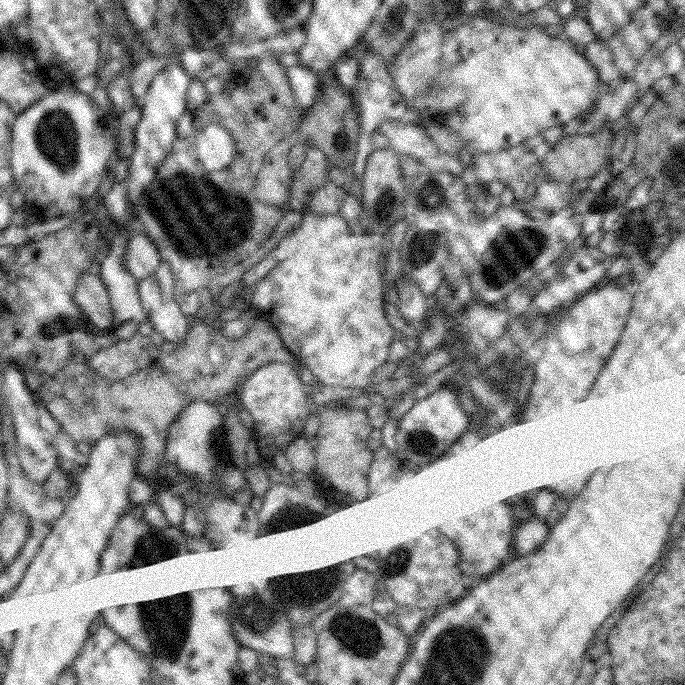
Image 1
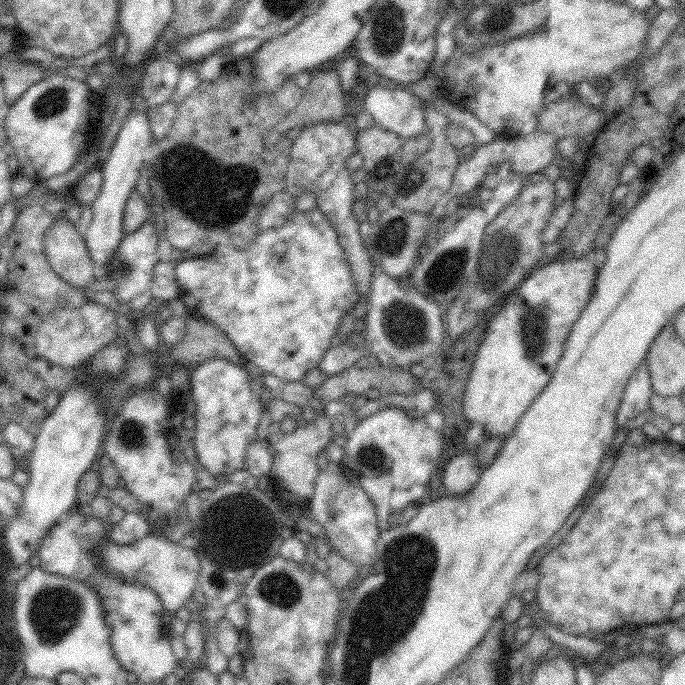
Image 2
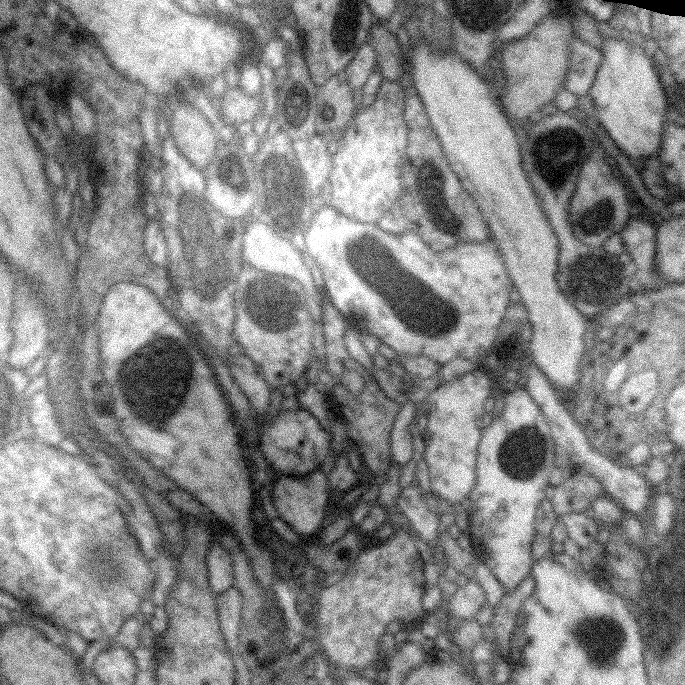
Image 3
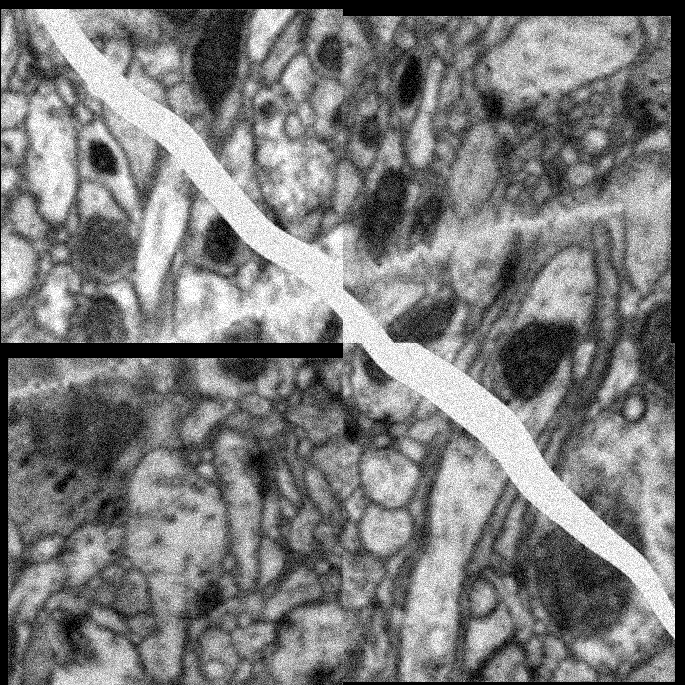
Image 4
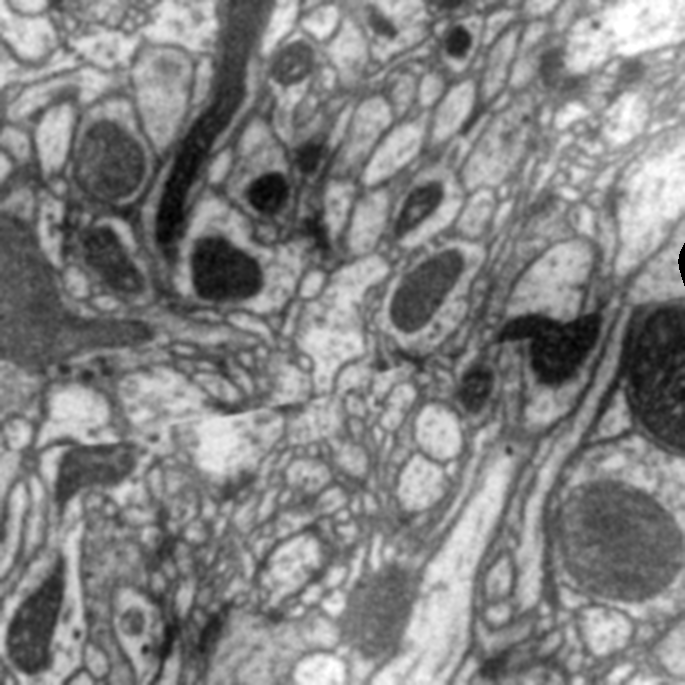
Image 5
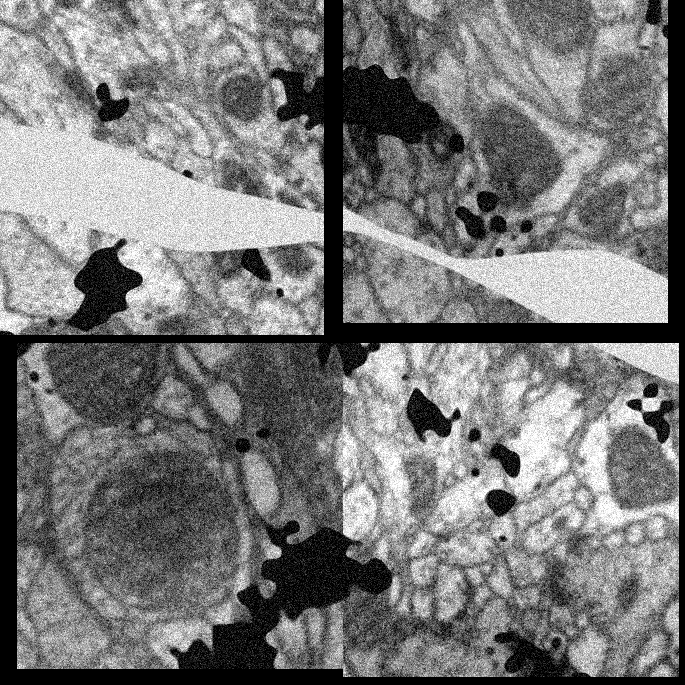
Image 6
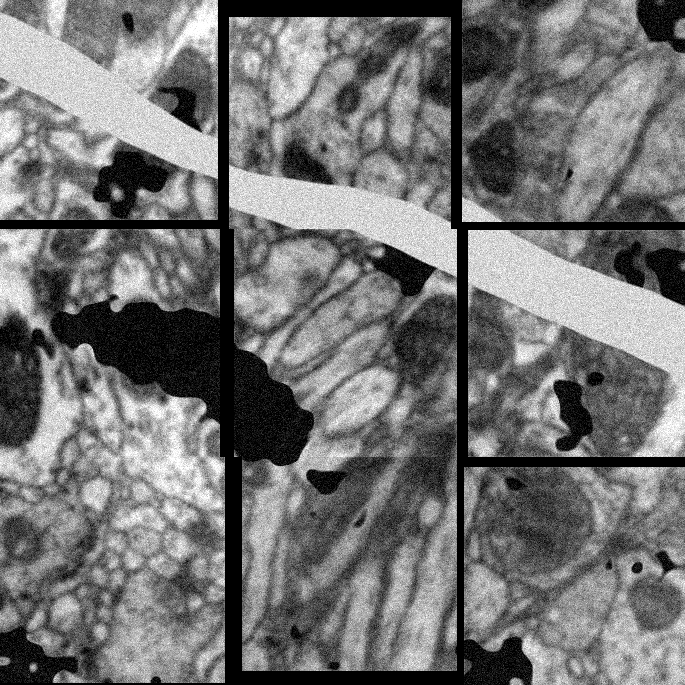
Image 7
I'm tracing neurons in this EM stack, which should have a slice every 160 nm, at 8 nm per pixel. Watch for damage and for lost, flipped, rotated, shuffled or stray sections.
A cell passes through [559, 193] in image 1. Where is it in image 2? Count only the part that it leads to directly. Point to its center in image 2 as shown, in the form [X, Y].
[531, 155]

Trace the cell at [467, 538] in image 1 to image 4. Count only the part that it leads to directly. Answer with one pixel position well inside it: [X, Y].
[386, 530]

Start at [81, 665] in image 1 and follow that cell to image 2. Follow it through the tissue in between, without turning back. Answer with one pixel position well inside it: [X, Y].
[61, 623]

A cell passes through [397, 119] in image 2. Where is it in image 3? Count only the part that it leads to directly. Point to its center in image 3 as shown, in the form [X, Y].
[355, 74]

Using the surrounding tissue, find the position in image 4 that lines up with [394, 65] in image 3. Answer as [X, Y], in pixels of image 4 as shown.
[262, 87]

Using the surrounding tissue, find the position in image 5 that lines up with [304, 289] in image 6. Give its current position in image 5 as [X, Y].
[422, 324]

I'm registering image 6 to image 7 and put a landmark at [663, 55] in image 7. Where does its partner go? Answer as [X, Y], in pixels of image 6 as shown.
[66, 99]

